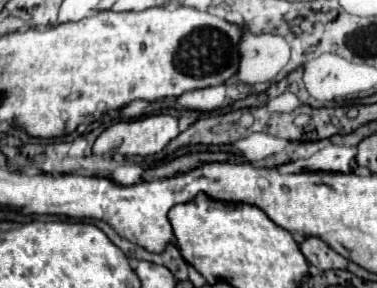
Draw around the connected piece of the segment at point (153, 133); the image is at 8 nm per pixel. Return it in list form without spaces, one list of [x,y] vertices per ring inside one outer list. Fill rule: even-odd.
[[[167,114],[117,122],[99,134],[93,144],[93,154],[117,152],[123,156],[149,156],[161,152],[179,134],[177,118]]]

